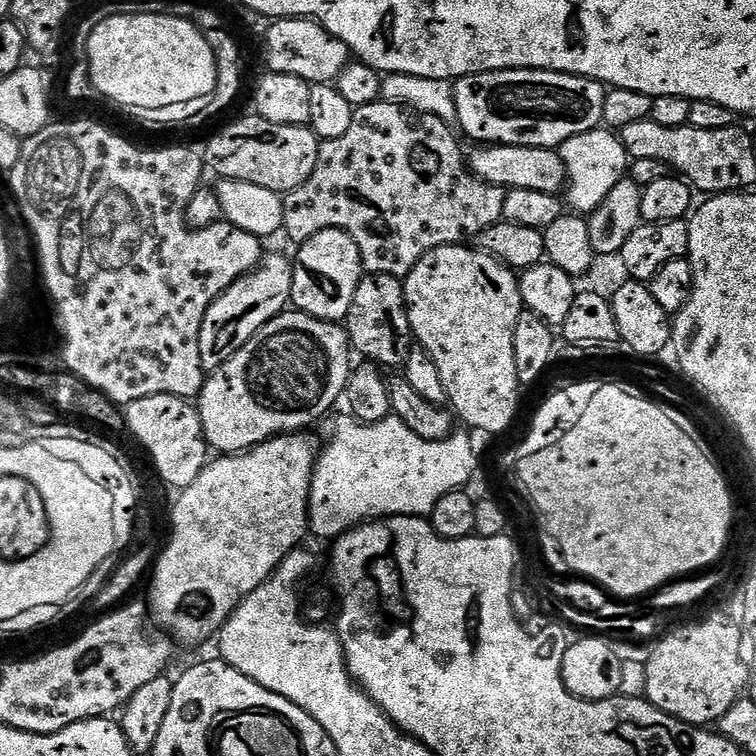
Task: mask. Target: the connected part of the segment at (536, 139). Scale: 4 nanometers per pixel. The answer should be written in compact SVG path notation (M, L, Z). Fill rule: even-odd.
M507 68L501 72L483 72L473 76L464 76L462 79L455 81L454 84L454 102L458 110L458 128L461 133L464 131L470 139L480 140L476 142L483 142L488 146L517 144L523 148L550 148L556 150L570 138L574 138L578 134L586 134L590 130L601 127L605 91L605 85L598 80L587 80L584 76L571 76L565 72L545 72L539 68Z

